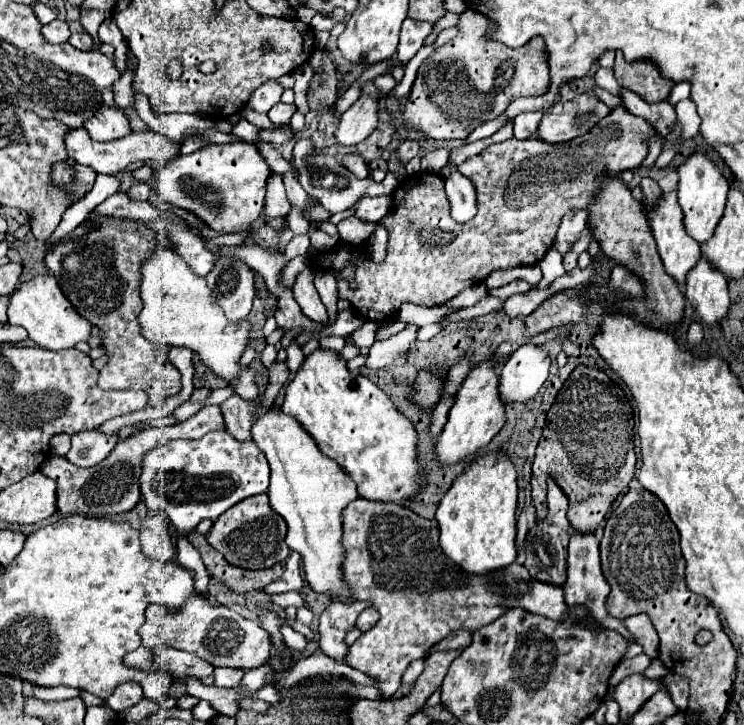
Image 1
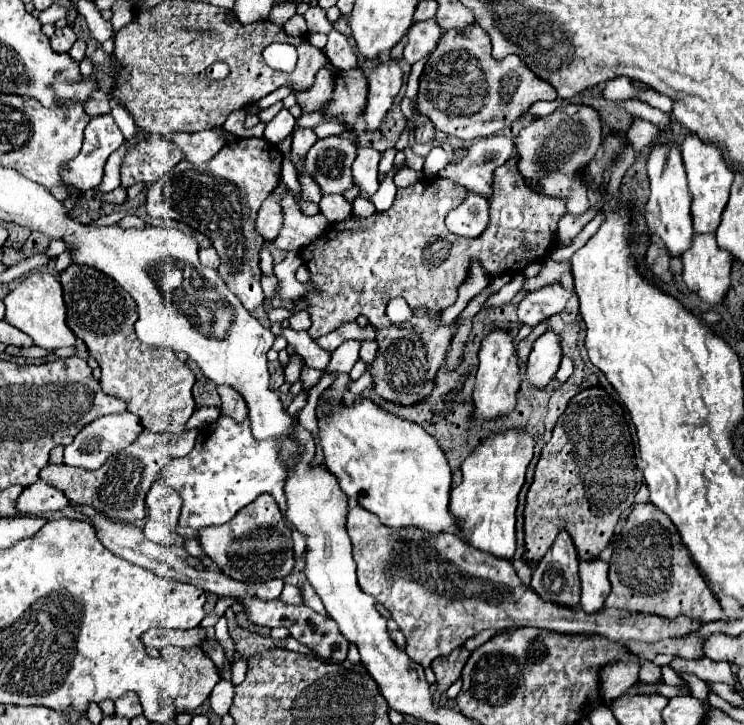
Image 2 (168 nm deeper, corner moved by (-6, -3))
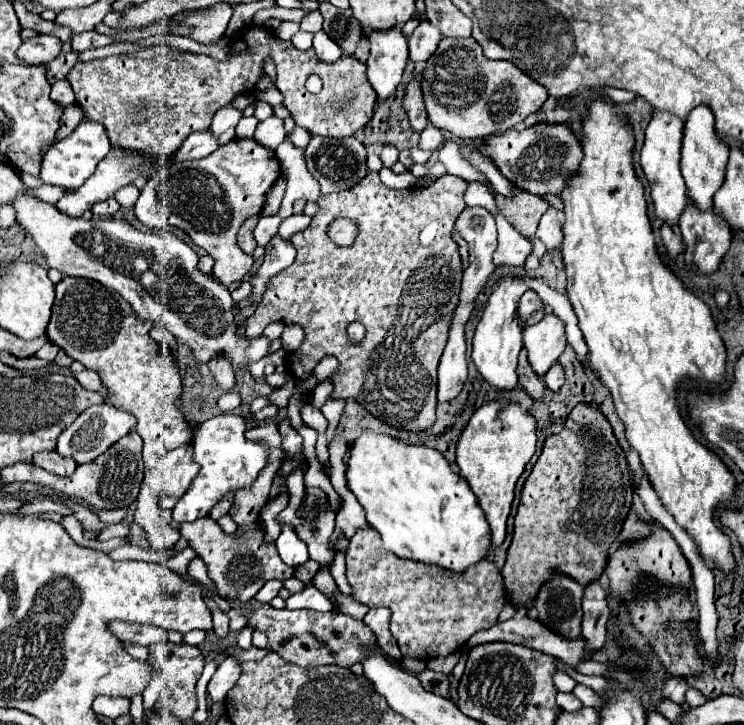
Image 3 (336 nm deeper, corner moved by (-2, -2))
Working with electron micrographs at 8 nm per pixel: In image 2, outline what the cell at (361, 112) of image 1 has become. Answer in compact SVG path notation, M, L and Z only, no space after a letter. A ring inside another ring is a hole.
M385 60L377 64L369 74L369 100L363 112L367 130L377 130L387 110L393 104L393 98L403 86L403 70L399 60Z

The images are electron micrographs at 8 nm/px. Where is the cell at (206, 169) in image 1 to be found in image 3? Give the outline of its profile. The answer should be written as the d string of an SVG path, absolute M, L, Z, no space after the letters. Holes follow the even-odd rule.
M233 139L221 149L217 149L217 153L211 153L205 159L183 161L183 163L165 165L157 169L143 185L141 195L133 207L135 207L137 219L145 227L167 229L169 225L173 225L173 227L183 229L193 239L195 245L211 253L211 257L215 259L213 275L225 287L231 287L235 281L241 281L251 271L251 265L253 265L253 257L243 253L241 247L237 245L237 231L247 217L261 213L265 195L271 189L271 185L279 179L279 175L281 175L281 167L273 149L265 149L255 139Z

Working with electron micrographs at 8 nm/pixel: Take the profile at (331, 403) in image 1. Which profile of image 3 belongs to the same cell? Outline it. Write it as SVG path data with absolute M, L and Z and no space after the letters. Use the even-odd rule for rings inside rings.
M365 431L347 451L345 479L351 493L363 505L369 525L379 531L385 549L397 557L435 563L451 571L467 569L485 557L485 551L491 545L487 519L477 505L469 483L451 471L447 459L439 451L425 445L411 445L389 435Z

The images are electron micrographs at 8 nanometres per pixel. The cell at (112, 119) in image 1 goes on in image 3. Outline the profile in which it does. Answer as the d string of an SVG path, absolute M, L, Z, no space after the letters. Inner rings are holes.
M85 119L73 129L73 133L69 137L53 143L51 151L45 153L41 179L43 179L43 183L49 183L49 185L59 185L65 189L79 189L95 173L101 157L105 157L105 153L109 153L109 149L111 149L111 141L105 133L105 127L101 123Z

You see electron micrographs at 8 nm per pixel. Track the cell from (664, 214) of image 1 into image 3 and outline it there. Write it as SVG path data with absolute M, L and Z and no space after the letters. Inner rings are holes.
M653 109L653 119L645 131L645 143L641 147L641 167L651 187L651 201L655 205L655 215L669 227L675 227L685 207L689 207L687 185L679 171L681 137L683 137L683 121L673 113Z

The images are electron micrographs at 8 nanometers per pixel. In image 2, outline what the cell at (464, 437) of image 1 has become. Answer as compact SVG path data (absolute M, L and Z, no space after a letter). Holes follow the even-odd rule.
M495 328L481 342L481 350L479 350L479 370L477 370L477 382L475 382L475 392L473 392L475 420L481 424L483 420L505 416L513 412L515 394L519 390L519 384L521 384L521 378L519 378L515 340L505 328Z

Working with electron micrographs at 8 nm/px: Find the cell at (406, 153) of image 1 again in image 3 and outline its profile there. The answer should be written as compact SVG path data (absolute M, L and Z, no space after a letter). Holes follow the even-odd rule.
M417 75L409 85L407 85L407 93L405 93L405 111L409 115L409 121L411 121L411 127L421 133L425 127L427 127L427 111L425 111L425 105L423 105L423 95L421 95L421 77Z

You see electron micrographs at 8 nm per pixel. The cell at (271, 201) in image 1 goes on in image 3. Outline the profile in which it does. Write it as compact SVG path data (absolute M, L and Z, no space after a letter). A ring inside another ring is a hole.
M253 215L253 217L249 217L249 219L241 225L241 229L239 229L237 241L239 241L239 247L245 249L245 253L251 253L251 251L257 247L255 237L253 237L253 229L255 229L257 221L259 221L259 215Z

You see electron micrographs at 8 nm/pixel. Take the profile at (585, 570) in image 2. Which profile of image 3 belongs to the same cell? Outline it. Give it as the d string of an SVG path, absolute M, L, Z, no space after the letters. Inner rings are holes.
M591 581L585 585L583 595L583 631L581 637L585 637L585 657L589 657L591 651L597 651L605 645L607 639L607 617L611 615L611 609L607 605L607 591L601 587L599 581Z

